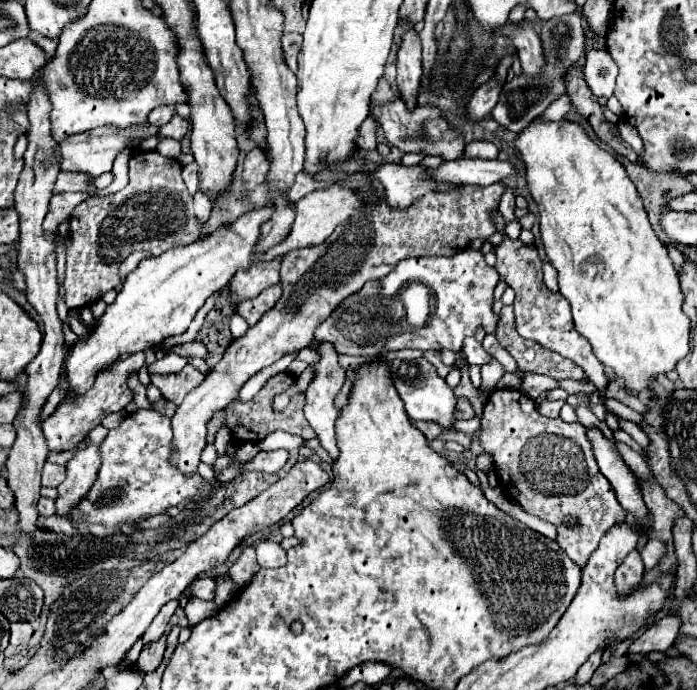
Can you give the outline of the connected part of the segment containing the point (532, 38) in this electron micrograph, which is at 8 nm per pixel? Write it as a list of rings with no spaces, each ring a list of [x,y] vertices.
[[[508,20],[504,26],[496,28],[494,32],[502,34],[514,42],[514,46],[518,50],[518,58],[522,62],[522,70],[526,74],[538,74],[540,72],[540,66],[544,66],[542,42],[528,20],[522,20],[520,24],[514,24]]]

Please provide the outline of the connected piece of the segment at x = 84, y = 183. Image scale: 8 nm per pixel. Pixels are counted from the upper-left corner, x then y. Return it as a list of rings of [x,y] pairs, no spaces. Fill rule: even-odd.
[[[58,174],[52,194],[62,194],[62,192],[76,192],[76,190],[94,190],[92,180],[84,178],[84,174]]]

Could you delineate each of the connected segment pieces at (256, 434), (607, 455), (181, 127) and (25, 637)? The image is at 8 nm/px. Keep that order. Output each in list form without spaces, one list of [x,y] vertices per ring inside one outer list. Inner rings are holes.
[[[282,372],[274,378],[270,378],[266,382],[266,386],[248,402],[232,402],[228,408],[220,410],[214,414],[214,418],[208,422],[208,444],[214,442],[216,438],[216,432],[226,426],[230,432],[232,432],[232,438],[234,438],[234,444],[244,444],[244,442],[262,442],[270,432],[276,432],[276,430],[284,430],[284,432],[290,432],[290,434],[296,434],[296,436],[302,436],[304,440],[310,440],[314,438],[308,422],[304,422],[304,414],[302,414],[302,406],[304,406],[304,392],[298,392],[290,398],[288,402],[288,408],[284,412],[276,412],[272,408],[272,400],[276,394],[280,392],[286,392],[290,386],[294,384],[294,376],[288,374],[288,372]]]
[[[596,428],[588,430],[588,440],[592,442],[594,458],[600,466],[600,472],[612,484],[622,508],[626,508],[626,512],[630,512],[632,518],[644,518],[644,514],[650,514],[642,500],[642,492],[636,490],[636,478],[618,454],[616,446],[610,440],[606,440]]]
[[[176,114],[176,118],[172,118],[168,124],[160,126],[158,136],[160,138],[176,138],[176,140],[182,140],[186,132],[188,132],[188,120],[184,120],[184,118],[180,118]]]
[[[16,622],[10,626],[10,644],[20,646],[26,644],[34,634],[34,628],[30,622]]]

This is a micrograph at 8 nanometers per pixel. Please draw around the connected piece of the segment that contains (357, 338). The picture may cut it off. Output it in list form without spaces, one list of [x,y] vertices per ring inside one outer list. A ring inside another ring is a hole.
[[[462,250],[450,258],[408,258],[404,262],[400,262],[392,274],[388,274],[388,278],[380,278],[376,282],[366,282],[364,288],[360,290],[360,294],[352,294],[348,298],[344,298],[336,310],[316,328],[314,338],[310,342],[312,346],[320,346],[324,342],[330,342],[338,354],[350,354],[350,356],[378,356],[382,352],[390,352],[390,350],[404,350],[404,348],[418,348],[418,350],[462,350],[464,338],[474,336],[474,332],[478,328],[484,328],[486,334],[494,334],[500,316],[492,310],[494,304],[494,288],[498,284],[498,274],[492,266],[488,266],[484,262],[484,256],[480,250]],[[410,282],[424,282],[430,288],[434,306],[430,312],[428,322],[422,328],[414,328],[406,322],[406,308],[400,302],[400,292],[410,284]]]

